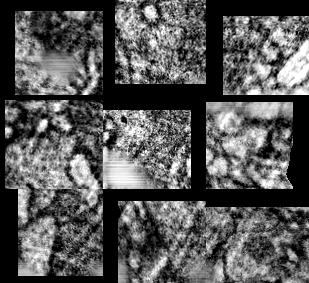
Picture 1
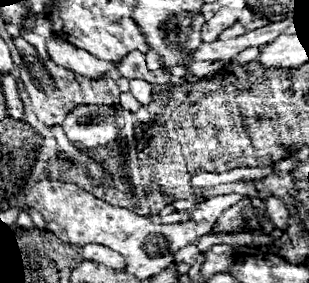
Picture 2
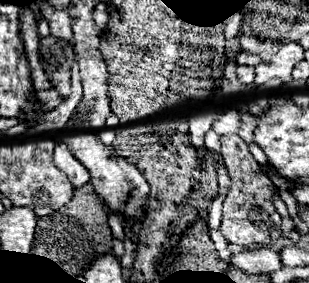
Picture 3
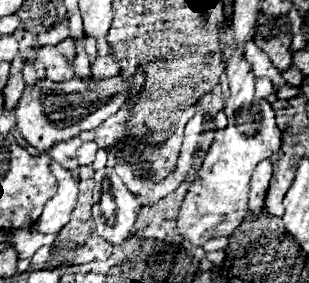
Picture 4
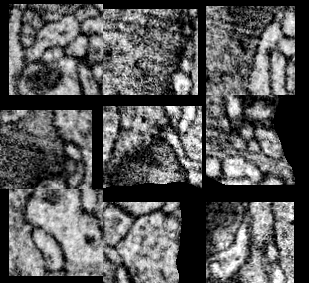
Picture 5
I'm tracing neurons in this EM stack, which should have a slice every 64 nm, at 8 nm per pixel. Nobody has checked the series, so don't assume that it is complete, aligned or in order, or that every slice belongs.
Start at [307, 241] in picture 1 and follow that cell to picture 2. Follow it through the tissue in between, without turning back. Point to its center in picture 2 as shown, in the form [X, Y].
[9, 12]

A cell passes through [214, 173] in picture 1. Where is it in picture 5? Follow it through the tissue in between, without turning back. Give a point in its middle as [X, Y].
[289, 48]

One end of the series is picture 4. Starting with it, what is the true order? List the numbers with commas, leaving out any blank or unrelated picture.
4, 2, 5, 3, 1

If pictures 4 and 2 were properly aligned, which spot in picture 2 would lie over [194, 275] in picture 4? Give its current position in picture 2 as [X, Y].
[1, 202]

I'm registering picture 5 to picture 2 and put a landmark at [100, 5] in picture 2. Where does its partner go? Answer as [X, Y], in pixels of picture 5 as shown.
[165, 260]

